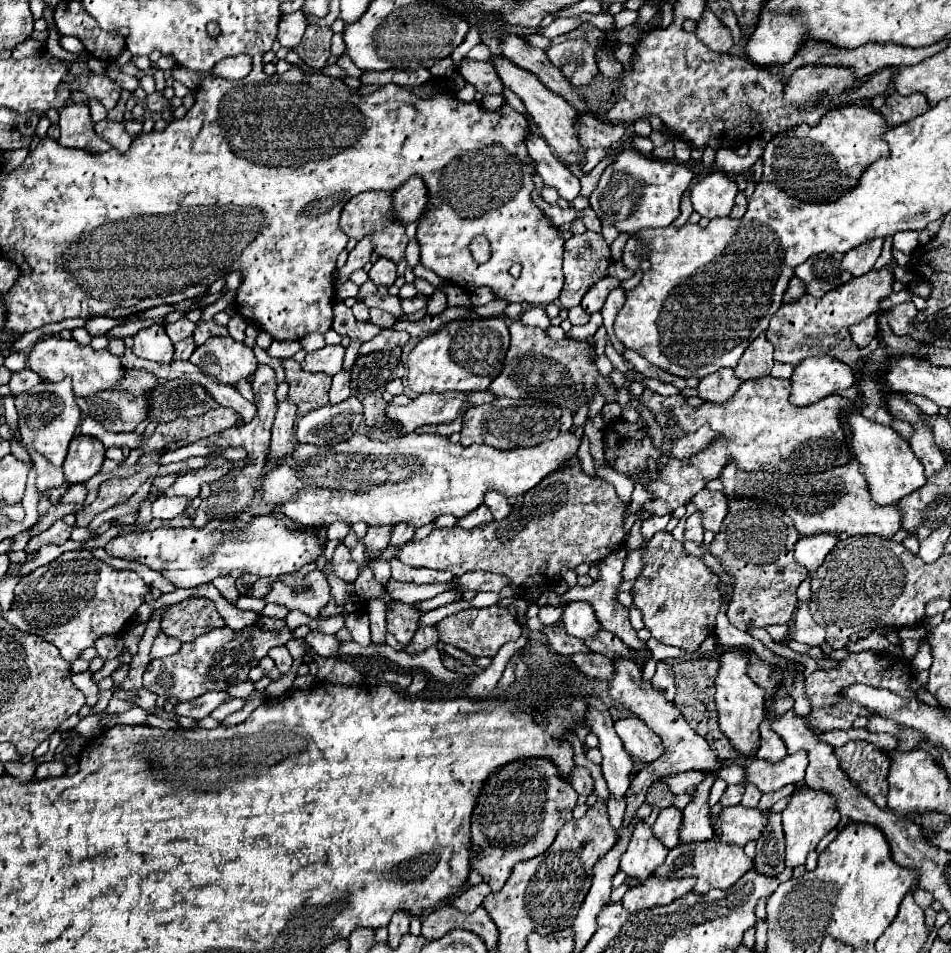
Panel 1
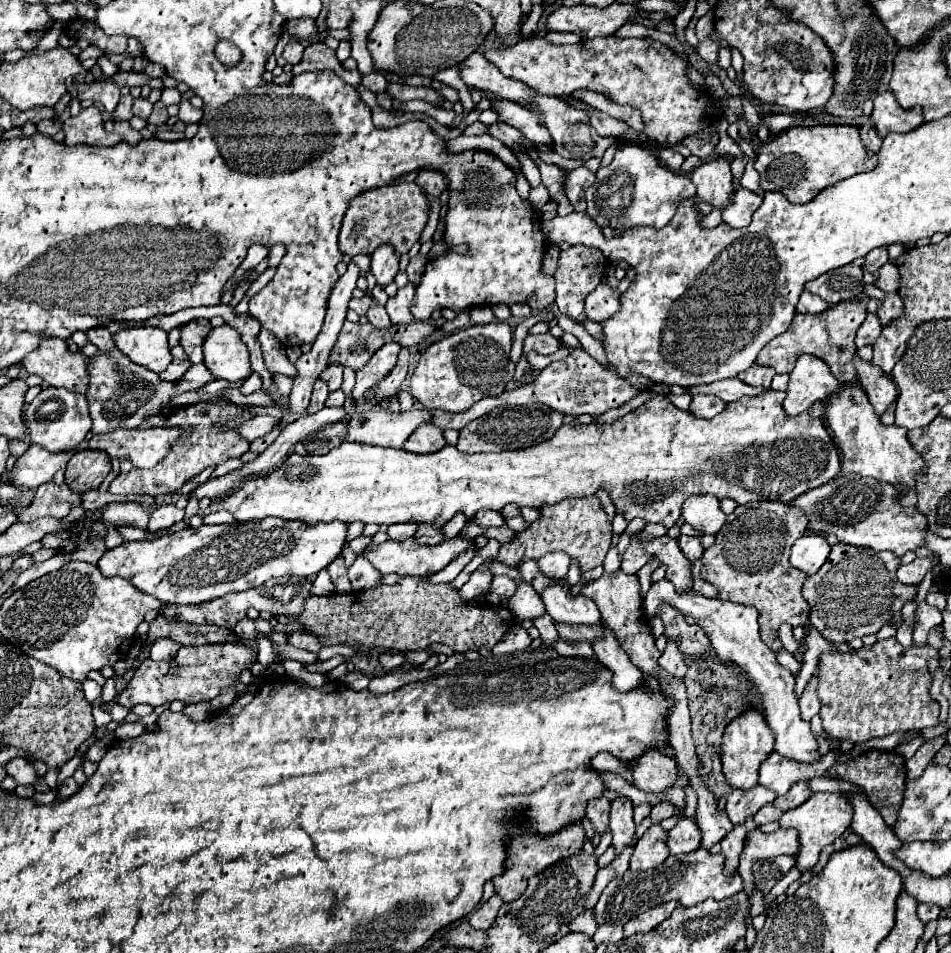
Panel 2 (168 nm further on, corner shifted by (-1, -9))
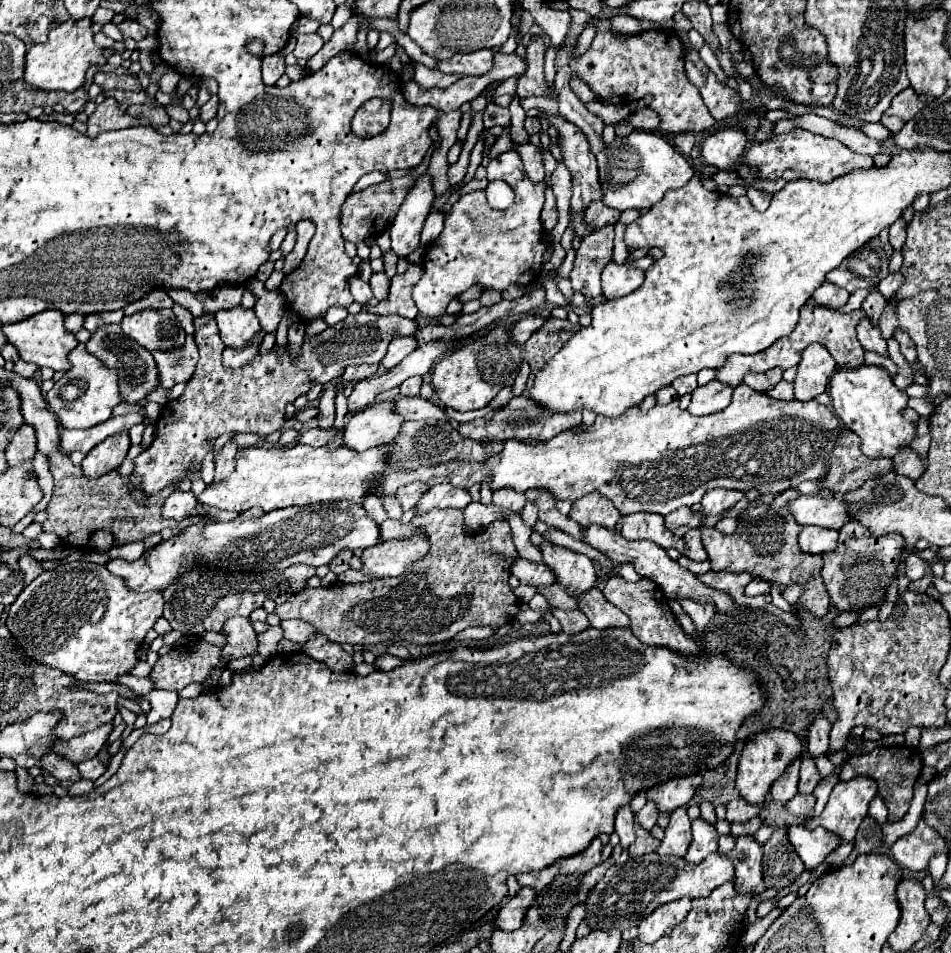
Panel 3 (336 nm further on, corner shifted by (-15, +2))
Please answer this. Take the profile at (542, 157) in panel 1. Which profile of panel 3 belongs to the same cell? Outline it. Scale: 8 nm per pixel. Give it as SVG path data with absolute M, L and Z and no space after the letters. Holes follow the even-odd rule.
M488 101L486 111L484 111L484 127L490 129L494 125L508 125L510 123L510 111L506 107L496 105L494 101Z

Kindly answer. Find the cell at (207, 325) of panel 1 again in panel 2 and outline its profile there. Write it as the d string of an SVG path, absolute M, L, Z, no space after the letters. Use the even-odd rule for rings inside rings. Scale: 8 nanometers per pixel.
M204 318L202 320L192 320L186 326L182 326L182 340L180 340L180 344L182 344L182 348L188 354L192 364L202 362L202 342L208 336L210 330L212 330L212 326Z

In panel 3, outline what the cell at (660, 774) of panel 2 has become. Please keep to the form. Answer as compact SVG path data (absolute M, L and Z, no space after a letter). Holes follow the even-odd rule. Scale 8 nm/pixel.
M692 775L688 779L672 779L660 787L654 787L652 791L646 791L646 799L656 803L658 813L672 813L674 809L684 807L692 799L700 783L700 775Z

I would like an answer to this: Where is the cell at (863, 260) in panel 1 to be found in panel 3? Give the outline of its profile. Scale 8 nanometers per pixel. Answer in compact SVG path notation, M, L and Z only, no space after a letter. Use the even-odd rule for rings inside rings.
M900 217L896 223L890 225L890 245L892 249L902 249L906 241L906 221Z

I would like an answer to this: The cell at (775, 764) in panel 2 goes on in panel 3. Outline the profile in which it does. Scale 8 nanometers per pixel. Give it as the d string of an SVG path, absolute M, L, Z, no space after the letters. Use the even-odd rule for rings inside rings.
M800 759L788 767L788 773L784 773L770 789L770 799L778 803L788 803L796 793L798 793L798 769L800 769Z

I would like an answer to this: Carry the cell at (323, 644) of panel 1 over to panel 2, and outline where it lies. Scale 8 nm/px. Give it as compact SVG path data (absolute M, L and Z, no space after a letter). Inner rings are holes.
M288 634L288 640L294 648L302 648L302 650L308 650L308 652L314 652L318 654L318 650L322 648L322 644L318 642L318 638L314 634Z

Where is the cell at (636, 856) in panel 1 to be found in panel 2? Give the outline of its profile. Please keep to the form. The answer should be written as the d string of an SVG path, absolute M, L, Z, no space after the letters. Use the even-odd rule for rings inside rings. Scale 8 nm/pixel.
M652 824L644 836L636 842L634 854L630 858L630 870L652 870L658 868L668 858L666 848L666 830L658 824Z

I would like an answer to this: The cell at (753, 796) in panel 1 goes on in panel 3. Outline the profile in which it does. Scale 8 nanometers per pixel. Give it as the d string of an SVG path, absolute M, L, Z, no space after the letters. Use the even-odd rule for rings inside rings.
M798 793L796 797L793 797L786 803L786 809L792 813L792 815L810 815L812 809L814 809L814 803L816 803L816 797L810 793L810 795L802 795Z

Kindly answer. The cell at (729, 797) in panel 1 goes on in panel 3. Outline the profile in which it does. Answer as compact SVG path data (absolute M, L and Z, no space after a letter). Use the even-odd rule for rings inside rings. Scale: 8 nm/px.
M738 837L734 851L728 853L732 865L734 865L734 883L736 893L762 893L764 881L762 881L762 845L754 841L754 837Z

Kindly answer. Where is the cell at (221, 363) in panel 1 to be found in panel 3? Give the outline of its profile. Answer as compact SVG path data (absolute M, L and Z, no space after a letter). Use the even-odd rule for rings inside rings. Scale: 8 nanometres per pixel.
M240 305L218 311L216 321L218 321L218 329L220 329L220 337L222 337L224 345L234 347L234 349L242 349L248 343L248 339L252 339L252 335L256 335L256 331L260 331L256 313L252 309L240 307Z

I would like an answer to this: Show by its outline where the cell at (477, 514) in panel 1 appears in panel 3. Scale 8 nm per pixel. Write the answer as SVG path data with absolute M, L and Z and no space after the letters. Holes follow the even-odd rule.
M504 487L500 491L494 491L492 503L500 507L508 507L512 511L522 511L522 507L526 505L526 499L524 499L524 493L516 493L514 489Z

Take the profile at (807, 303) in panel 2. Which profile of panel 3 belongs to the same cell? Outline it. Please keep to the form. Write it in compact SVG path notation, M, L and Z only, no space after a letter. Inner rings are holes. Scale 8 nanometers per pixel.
M828 281L822 283L822 285L814 291L814 295L812 295L812 299L814 299L818 305L830 307L830 309L840 309L840 307L844 307L846 301L848 301L848 297L850 297L848 291L844 291L844 289L838 287L838 285L832 285L832 283L828 283Z

